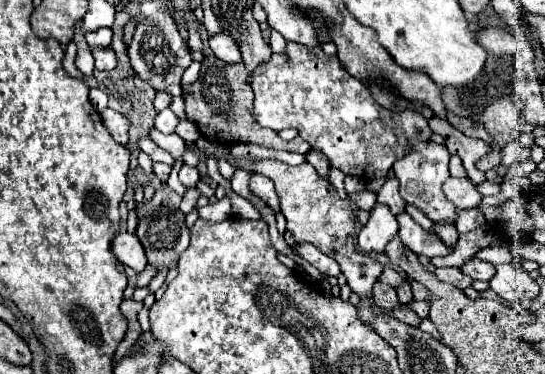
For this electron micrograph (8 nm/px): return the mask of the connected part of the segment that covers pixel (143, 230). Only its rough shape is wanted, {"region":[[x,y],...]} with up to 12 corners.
{"region":[[167,185],[145,205],[135,235],[157,273],[189,247],[181,197]]}

